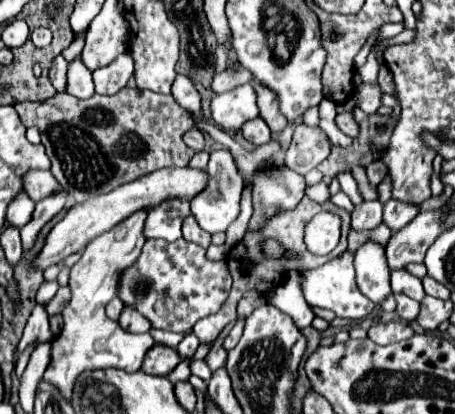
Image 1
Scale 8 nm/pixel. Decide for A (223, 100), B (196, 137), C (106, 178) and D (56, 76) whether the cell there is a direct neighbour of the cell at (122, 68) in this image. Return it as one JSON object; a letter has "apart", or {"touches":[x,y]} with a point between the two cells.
{"A":"apart","B":"apart","C":{"touches":[111,94]},"D":"apart"}

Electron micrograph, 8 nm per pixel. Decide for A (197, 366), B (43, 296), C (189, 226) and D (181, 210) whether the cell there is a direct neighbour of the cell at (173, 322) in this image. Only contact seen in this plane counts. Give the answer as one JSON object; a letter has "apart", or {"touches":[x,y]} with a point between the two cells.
{"A":"apart","B":"apart","C":{"touches":[194,242]},"D":{"touches":[163,239]}}

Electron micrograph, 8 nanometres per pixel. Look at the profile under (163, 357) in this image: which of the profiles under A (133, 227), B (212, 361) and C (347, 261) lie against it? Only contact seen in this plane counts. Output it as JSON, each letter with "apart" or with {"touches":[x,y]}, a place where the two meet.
{"A":{"touches":[145,355]},"B":"apart","C":"apart"}

